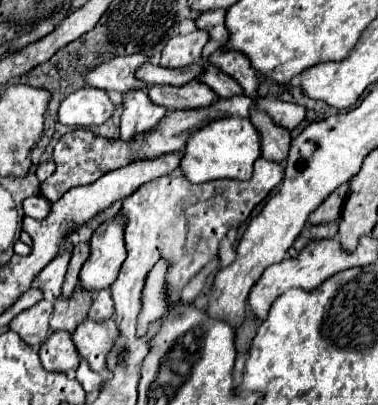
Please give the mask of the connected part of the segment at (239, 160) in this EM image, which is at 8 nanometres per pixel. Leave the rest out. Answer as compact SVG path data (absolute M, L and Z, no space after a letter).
M229 116L229 118L219 118L217 122L211 122L201 130L193 132L193 136L189 136L179 168L183 176L193 184L217 178L249 180L253 174L253 162L259 156L261 156L261 136L255 130L255 126L247 118Z

